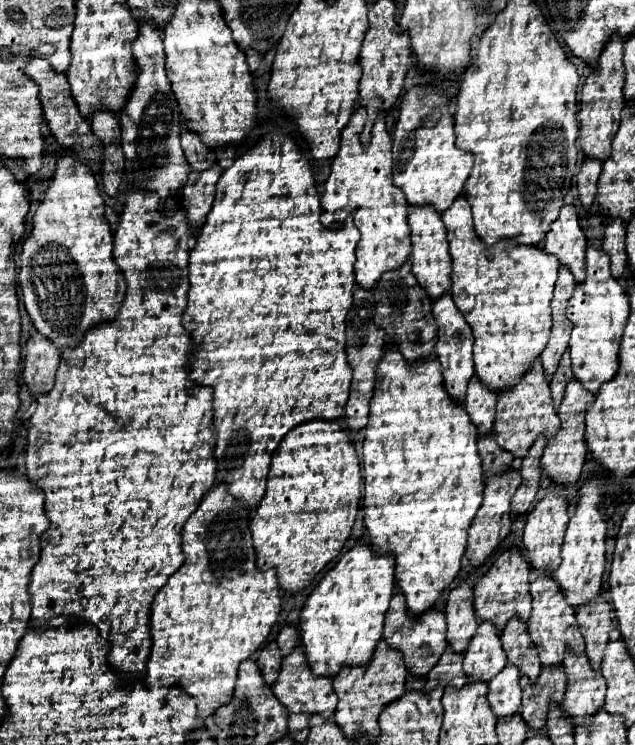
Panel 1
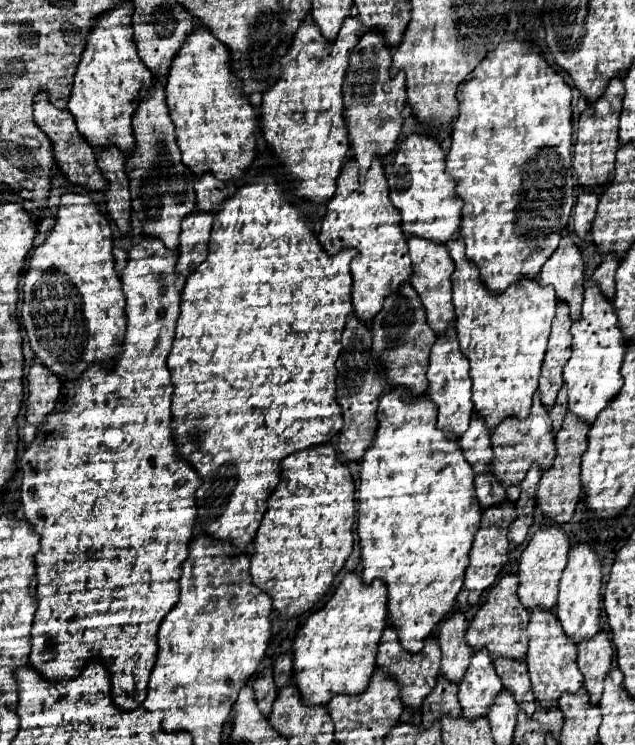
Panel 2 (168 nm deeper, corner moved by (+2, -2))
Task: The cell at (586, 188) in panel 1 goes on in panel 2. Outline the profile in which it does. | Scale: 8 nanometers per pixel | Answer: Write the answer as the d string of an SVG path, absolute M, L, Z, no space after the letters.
M584 190L580 196L578 196L578 202L574 206L574 232L584 240L590 226L592 226L592 220L594 220L594 214L596 214L596 206L598 206L598 196L590 190Z

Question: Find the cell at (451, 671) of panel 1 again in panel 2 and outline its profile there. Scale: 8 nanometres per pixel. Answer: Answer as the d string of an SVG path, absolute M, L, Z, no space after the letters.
M440 676L436 688L424 700L424 706L422 706L422 722L424 722L424 726L428 726L428 722L440 720L444 714L458 716L462 712L462 708L458 704L456 694L458 694L458 686Z

